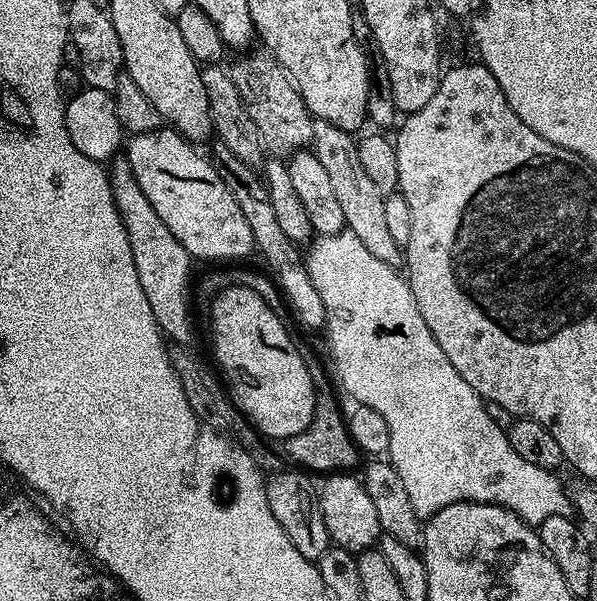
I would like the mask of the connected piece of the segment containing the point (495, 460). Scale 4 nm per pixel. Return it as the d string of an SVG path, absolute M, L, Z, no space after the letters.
M342 230L330 236L317 236L308 245L308 248L307 255L304 257L305 269L309 271L311 282L315 282L315 290L319 290L319 298L323 298L325 307L323 332L324 335L329 335L329 352L333 355L334 366L337 367L337 376L341 379L346 394L350 396L350 401L363 406L371 406L371 410L379 410L379 414L383 414L383 418L387 422L387 430L391 434L387 459L399 474L399 479L403 481L403 486L407 489L407 498L411 498L411 507L415 509L415 514L428 518L434 516L439 510L443 510L443 506L451 506L455 502L464 500L474 500L476 504L503 506L534 526L541 524L543 518L570 515L571 496L567 488L565 492L564 486L561 485L560 475L557 472L542 470L540 466L535 466L532 462L525 461L521 455L515 454L509 441L508 431L500 428L495 422L495 418L491 418L491 414L487 414L486 401L481 399L474 388L467 386L467 382L463 382L459 370L455 370L455 366L451 366L451 362L447 362L447 354L443 354L443 350L439 350L439 342L435 342L431 330L427 330L427 322L423 322L423 314L419 314L419 306L415 306L408 279L402 273L400 276L394 265L379 262L379 258L375 258L375 254L371 254L371 250L367 250L367 246L363 246L363 242L359 242L359 238L355 238L353 233L348 230Z

